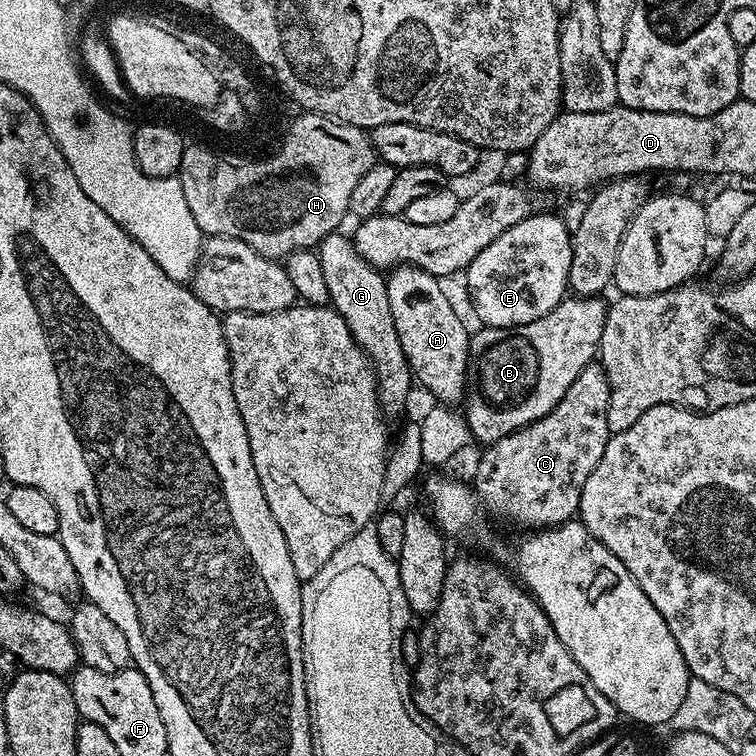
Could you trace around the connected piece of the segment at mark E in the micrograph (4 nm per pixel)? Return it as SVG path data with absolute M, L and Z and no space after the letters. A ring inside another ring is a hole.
M525 215L483 248L467 266L468 292L477 318L492 328L515 330L550 314L569 291L571 261L572 233L564 225L563 215Z

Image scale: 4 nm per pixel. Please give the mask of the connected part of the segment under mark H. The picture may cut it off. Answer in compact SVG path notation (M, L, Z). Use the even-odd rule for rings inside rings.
M300 114L296 124L292 124L288 130L291 133L291 139L288 140L286 156L284 158L274 158L273 160L231 160L230 158L217 158L216 156L204 156L202 151L189 151L186 156L182 156L180 171L178 173L182 182L182 194L186 194L186 206L190 206L190 214L194 214L194 222L198 222L201 233L208 236L229 236L238 238L246 242L258 253L259 256L269 258L286 258L292 252L303 252L305 250L315 249L322 243L326 237L337 231L343 222L344 216L349 215L350 194L354 191L354 186L358 186L358 181L362 179L362 174L370 170L374 163L374 149L371 141L365 136L361 129L355 128L353 124L342 124L339 120L333 120L327 116L319 114Z

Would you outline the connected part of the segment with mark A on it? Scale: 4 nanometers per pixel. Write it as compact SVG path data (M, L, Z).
M413 266L397 267L387 277L390 294L390 314L394 314L394 330L398 330L398 342L402 342L402 354L408 359L415 383L433 396L433 401L444 406L456 406L470 388L470 356L468 360L468 328L446 293L440 289L441 281L428 272Z

